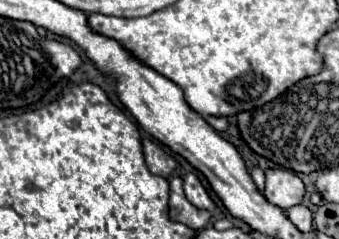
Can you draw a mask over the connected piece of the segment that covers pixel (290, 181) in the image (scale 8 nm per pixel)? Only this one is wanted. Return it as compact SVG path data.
M268 169L266 171L264 197L272 205L288 211L290 207L302 203L302 199L304 199L304 183L294 171Z

